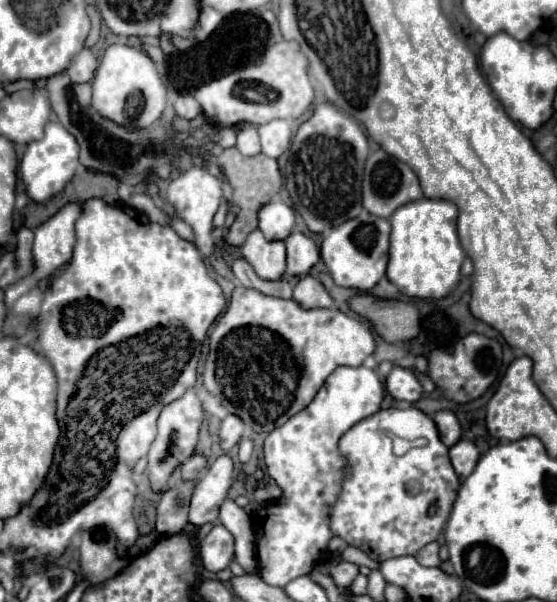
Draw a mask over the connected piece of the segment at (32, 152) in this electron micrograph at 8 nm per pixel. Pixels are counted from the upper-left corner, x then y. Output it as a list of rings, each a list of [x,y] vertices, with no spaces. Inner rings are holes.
[[[50,121],[46,125],[44,137],[40,141],[32,141],[26,147],[26,153],[20,161],[20,179],[24,181],[26,193],[30,195],[30,199],[42,203],[42,201],[48,201],[52,195],[56,195],[70,183],[78,165],[80,165],[78,141],[74,141],[74,137],[70,137],[70,133],[66,133],[66,129],[62,129],[60,121]]]

